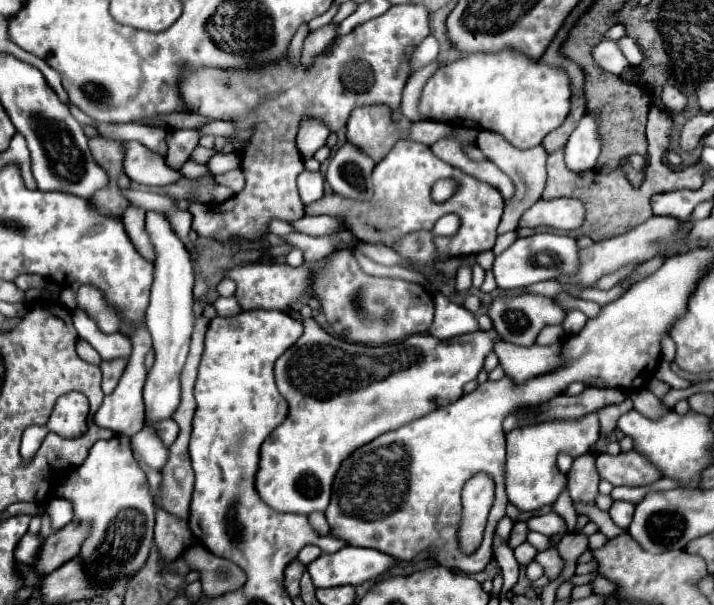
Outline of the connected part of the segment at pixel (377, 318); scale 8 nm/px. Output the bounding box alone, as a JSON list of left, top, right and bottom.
[318,251,434,345]

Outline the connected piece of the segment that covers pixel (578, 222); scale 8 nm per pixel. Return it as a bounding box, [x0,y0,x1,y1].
[520,199,586,229]

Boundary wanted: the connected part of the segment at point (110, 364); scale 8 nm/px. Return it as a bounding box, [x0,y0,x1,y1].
[100,359,126,395]

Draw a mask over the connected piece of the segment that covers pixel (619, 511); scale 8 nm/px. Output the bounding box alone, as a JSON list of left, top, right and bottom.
[610,501,634,529]

